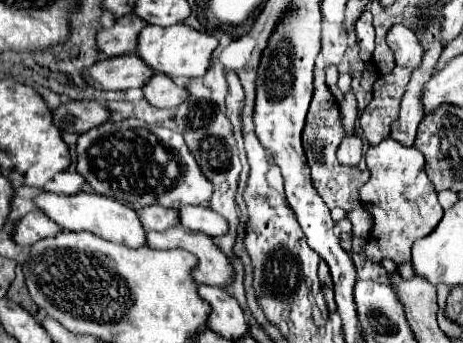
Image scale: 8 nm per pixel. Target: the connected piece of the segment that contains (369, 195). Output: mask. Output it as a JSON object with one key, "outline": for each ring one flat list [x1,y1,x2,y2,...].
{"outline":[[387,137,379,145,367,147,365,161,371,177,359,189,359,199,373,217,373,229,363,253,375,265,381,265,383,259,391,259,397,265,411,261,413,243,427,237,444,215,437,191,425,175,425,159,419,149,403,147,399,141]]}

